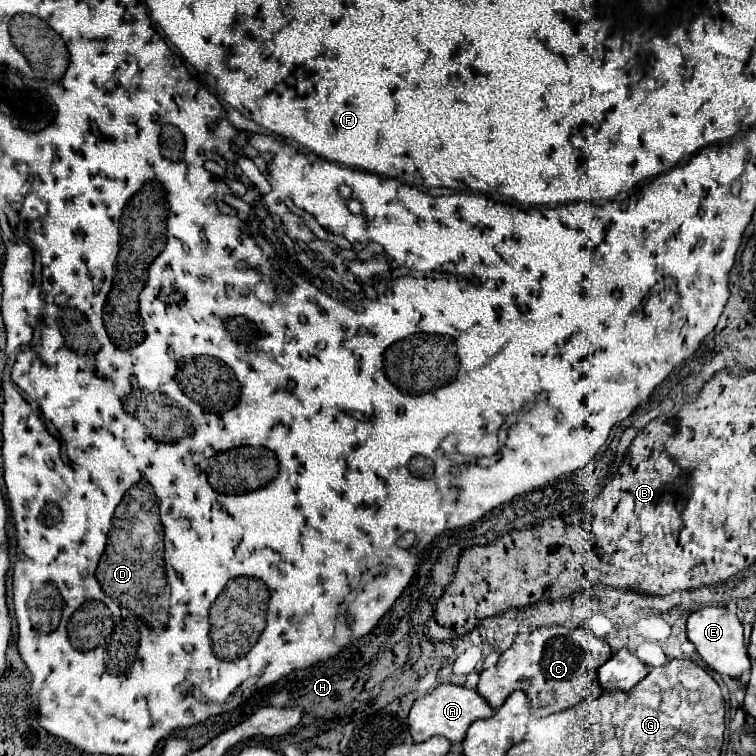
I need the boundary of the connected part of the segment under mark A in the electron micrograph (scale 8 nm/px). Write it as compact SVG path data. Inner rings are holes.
M440 685L432 693L414 701L408 717L408 729L416 743L428 741L434 735L446 737L450 743L462 743L468 727L476 719L488 719L494 715L494 709L478 695L478 691L462 687L462 685Z

